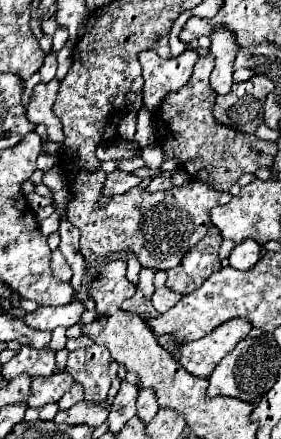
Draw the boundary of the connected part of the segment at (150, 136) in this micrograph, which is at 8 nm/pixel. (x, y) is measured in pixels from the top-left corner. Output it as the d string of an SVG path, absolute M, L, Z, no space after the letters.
M142 106L138 116L136 116L136 136L134 136L134 142L140 148L146 148L146 146L154 144L154 116L152 116L152 112L146 106Z

